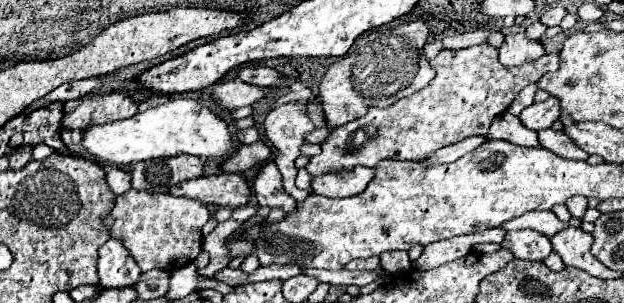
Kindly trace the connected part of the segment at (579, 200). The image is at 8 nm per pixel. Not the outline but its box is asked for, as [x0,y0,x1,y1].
[565,196,587,218]

